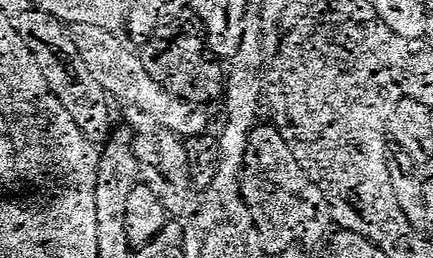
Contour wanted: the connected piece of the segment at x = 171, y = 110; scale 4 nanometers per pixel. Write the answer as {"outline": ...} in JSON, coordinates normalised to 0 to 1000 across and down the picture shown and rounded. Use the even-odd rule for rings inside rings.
{"outline":[[[180,89],[157,116],[162,151],[171,151],[171,182],[180,182],[180,213],[189,213],[189,244],[199,244],[208,291],[226,306],[226,337],[249,360],[261,395],[279,391],[279,411],[319,415],[319,430],[337,430],[337,446],[356,446],[365,477],[393,492],[402,523],[420,535],[467,523],[483,512],[480,422],[467,407],[430,399],[376,345],[365,318],[346,306],[333,256],[330,217],[305,190],[293,190],[268,147],[270,132],[256,112],[217,105],[208,89]]]}

